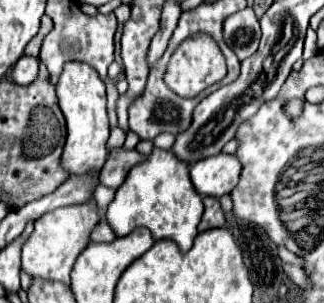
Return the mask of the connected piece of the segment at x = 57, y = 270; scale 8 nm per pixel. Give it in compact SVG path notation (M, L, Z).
M93 201L81 205L69 205L45 213L41 219L35 221L33 233L27 237L27 241L21 247L21 269L29 277L41 277L41 279L71 285L69 273L73 269L73 263L77 255L87 247L89 233L93 231L97 221L99 215L97 215L97 205Z

